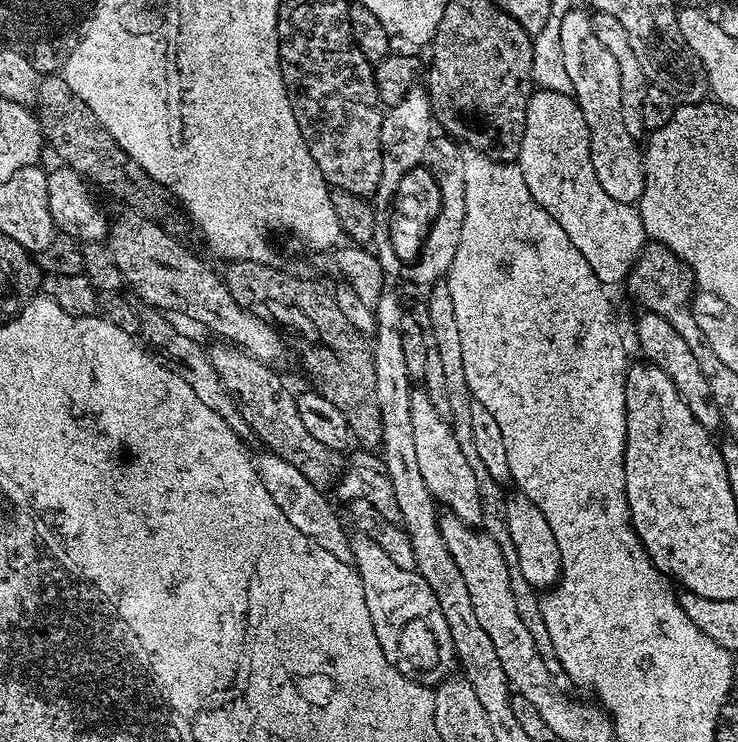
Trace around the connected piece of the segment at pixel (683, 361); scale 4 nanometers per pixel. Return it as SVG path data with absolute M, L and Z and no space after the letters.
M644 312L641 317L636 324L636 340L640 343L641 350L644 351L643 359L658 366L658 370L662 370L662 374L666 374L666 378L674 382L682 402L690 406L690 414L698 418L701 426L709 430L716 430L716 427L719 429L722 421L718 402L714 402L714 394L710 390L710 382L700 365L697 349L688 344L686 338L682 338L679 330L666 318L653 312Z

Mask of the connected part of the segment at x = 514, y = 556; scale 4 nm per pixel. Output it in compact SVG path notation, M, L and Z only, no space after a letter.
M437 282L431 285L428 296L428 313L427 331L430 333L431 347L438 350L438 359L442 361L442 375L446 377L446 395L450 401L450 410L446 413L446 419L452 425L454 430L454 439L457 440L458 446L462 449L462 455L466 462L470 462L470 470L474 470L474 478L478 478L478 498L482 498L482 522L479 527L487 532L494 542L498 542L498 550L502 550L502 558L508 567L510 574L510 594L514 594L514 606L518 606L518 618L522 618L522 623L526 625L526 630L530 630L530 638L534 638L538 654L542 662L546 665L546 670L554 678L557 689L568 690L573 687L572 680L564 673L562 662L558 662L558 654L554 654L554 642L550 642L550 633L546 630L546 622L542 622L542 610L540 609L540 596L537 589L526 582L522 575L522 569L518 566L518 553L514 551L514 542L510 542L510 526L506 526L506 492L503 492L501 481L496 480L486 470L482 458L478 454L476 443L474 443L472 420L470 418L470 406L472 405L473 396L468 389L466 382L466 372L462 366L462 347L460 335L458 335L457 319L454 318L453 299L450 296L450 290L447 283Z

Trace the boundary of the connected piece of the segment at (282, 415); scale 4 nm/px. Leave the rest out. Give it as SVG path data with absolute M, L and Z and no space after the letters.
M216 342L213 348L207 349L207 353L222 386L230 394L246 426L250 426L253 437L257 441L260 439L264 443L261 445L282 458L282 462L290 462L290 466L295 466L304 477L310 478L316 488L328 490L331 484L333 487L345 471L345 457L330 450L330 446L322 446L322 442L308 433L302 417L298 415L296 396L284 385L283 378L275 372L277 369L255 360L244 349L227 342Z

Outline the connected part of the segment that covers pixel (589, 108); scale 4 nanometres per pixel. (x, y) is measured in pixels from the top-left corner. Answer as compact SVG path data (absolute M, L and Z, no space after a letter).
M573 6L562 18L562 59L566 62L566 74L570 74L572 83L571 95L576 105L586 118L586 126L590 130L590 162L594 162L594 174L598 174L598 182L602 190L606 190L609 201L616 204L636 204L645 199L646 189L650 184L650 176L646 171L646 156L640 153L637 137L626 131L626 122L622 122L622 78L618 74L618 62L614 62L614 54L602 46L596 33L593 17L583 7Z

